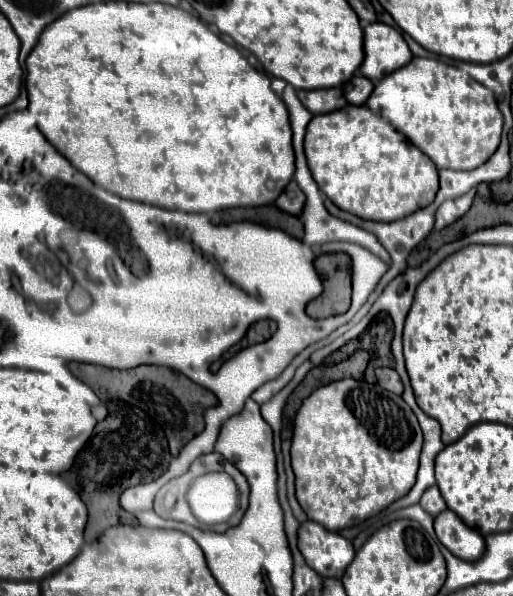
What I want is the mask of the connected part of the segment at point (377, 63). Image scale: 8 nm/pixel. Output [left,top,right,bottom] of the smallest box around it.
[360,23,412,81]

